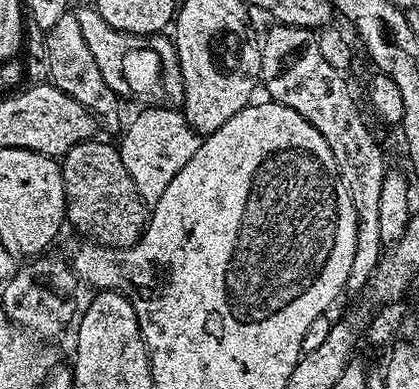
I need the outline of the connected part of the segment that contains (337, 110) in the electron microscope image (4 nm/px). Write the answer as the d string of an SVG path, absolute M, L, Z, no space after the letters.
M270 24L269 34L263 37L261 46L261 80L260 84L266 89L268 96L281 105L291 107L291 111L299 111L323 139L327 139L327 147L331 147L331 155L335 155L335 163L343 183L347 187L347 195L351 195L351 207L355 207L355 219L357 220L357 234L355 235L355 256L351 262L351 273L347 275L345 293L357 293L366 288L375 271L375 267L381 262L383 246L379 239L379 198L383 179L387 172L385 165L385 153L381 150L379 142L373 138L361 113L357 110L357 101L345 82L346 74L340 69L331 67L327 59L323 59L323 51L319 51L317 33L312 29L300 29L290 25Z

